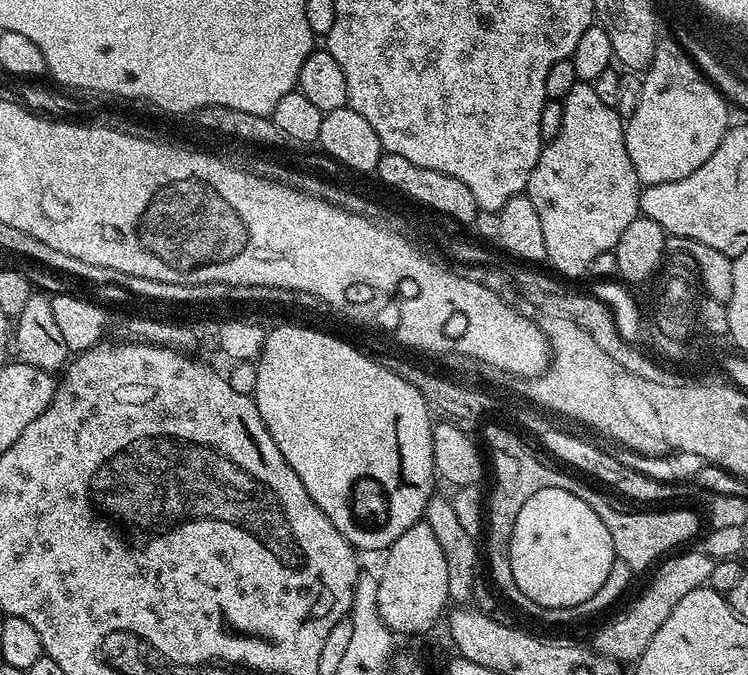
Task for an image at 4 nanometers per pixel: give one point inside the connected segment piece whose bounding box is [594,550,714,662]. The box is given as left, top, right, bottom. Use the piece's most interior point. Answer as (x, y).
(625, 637)

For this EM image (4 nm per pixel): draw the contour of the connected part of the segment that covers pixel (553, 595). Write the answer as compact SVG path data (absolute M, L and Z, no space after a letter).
M543 488L538 494L526 498L518 518L514 522L514 534L510 538L510 570L514 570L518 590L526 598L537 601L544 608L569 608L589 600L602 588L606 578L617 563L616 550L611 534L598 514L580 497L569 490Z

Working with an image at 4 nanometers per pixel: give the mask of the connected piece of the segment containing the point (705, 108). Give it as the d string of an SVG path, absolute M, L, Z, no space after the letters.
M675 42L657 43L654 58L648 63L646 75L643 77L642 98L638 110L627 117L624 125L624 141L626 154L630 154L630 162L634 162L634 170L638 174L641 185L661 184L662 182L678 182L678 178L686 178L686 174L694 174L728 133L730 121L728 110L730 104L700 71L698 65Z

